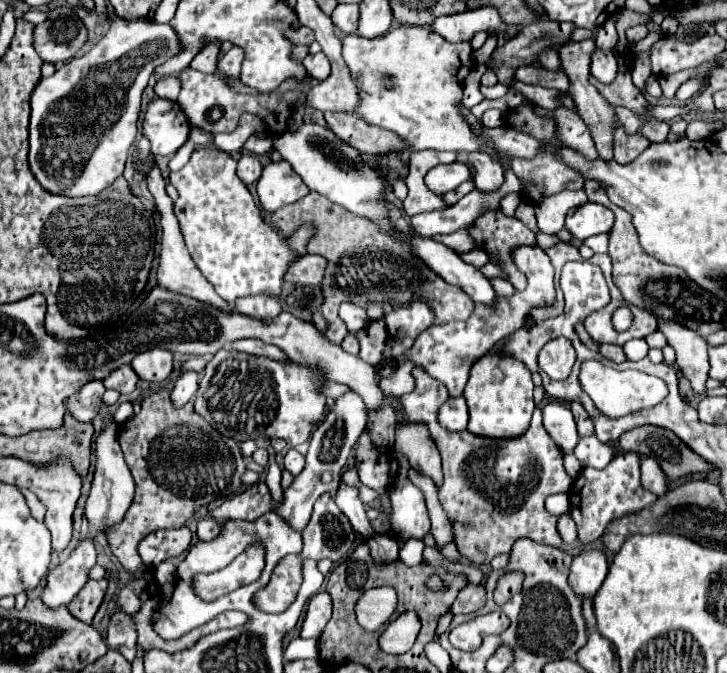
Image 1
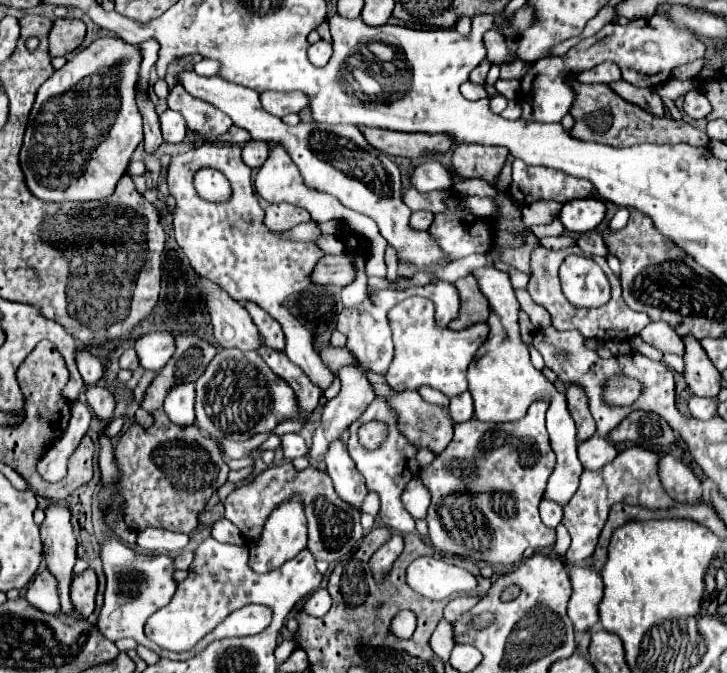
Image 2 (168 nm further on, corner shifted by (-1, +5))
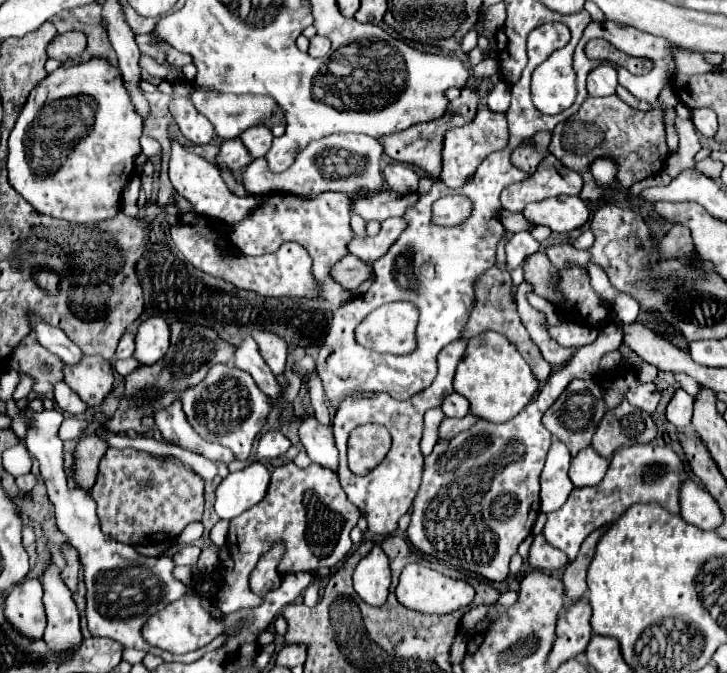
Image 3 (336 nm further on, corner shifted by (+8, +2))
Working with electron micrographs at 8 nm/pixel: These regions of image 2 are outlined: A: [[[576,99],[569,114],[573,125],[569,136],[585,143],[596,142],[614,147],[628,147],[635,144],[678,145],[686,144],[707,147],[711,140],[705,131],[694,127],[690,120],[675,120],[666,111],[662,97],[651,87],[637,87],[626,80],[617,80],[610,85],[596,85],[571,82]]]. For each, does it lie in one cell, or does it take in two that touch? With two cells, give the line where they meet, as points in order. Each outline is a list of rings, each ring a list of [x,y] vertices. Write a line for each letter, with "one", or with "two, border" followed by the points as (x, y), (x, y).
A: two, border (609, 87), (627, 101), (636, 103), (656, 115), (666, 114)

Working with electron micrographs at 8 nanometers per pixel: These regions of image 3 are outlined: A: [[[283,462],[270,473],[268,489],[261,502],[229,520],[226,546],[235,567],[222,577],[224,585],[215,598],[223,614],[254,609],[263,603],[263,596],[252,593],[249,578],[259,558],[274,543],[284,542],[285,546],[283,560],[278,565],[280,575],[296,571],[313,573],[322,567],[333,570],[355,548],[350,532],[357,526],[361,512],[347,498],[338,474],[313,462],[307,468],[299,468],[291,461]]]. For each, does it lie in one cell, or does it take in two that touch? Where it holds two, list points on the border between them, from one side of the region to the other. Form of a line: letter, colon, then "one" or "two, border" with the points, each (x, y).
A: one

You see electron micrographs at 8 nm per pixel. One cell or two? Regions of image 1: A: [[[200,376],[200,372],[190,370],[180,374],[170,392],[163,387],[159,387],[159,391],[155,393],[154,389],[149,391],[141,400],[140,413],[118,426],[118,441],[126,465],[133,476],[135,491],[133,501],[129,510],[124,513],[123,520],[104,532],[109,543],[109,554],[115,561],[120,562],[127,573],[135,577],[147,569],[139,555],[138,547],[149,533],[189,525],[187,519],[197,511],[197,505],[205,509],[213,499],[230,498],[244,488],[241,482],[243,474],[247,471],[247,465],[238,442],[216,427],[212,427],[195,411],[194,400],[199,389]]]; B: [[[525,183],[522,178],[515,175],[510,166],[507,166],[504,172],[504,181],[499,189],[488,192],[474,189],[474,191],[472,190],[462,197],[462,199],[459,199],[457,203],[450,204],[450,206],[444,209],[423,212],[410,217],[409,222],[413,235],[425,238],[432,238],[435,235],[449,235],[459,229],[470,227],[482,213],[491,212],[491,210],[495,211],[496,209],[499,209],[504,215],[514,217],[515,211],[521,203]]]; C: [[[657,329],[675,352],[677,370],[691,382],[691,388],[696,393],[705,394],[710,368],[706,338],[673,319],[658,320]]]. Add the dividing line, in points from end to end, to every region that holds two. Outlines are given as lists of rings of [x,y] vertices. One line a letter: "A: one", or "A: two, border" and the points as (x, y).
A: two, border (170, 392), (171, 401), (176, 405), (190, 401), (193, 402)
B: two, border (521, 196), (516, 192), (510, 192), (498, 203), (499, 208)
C: one

